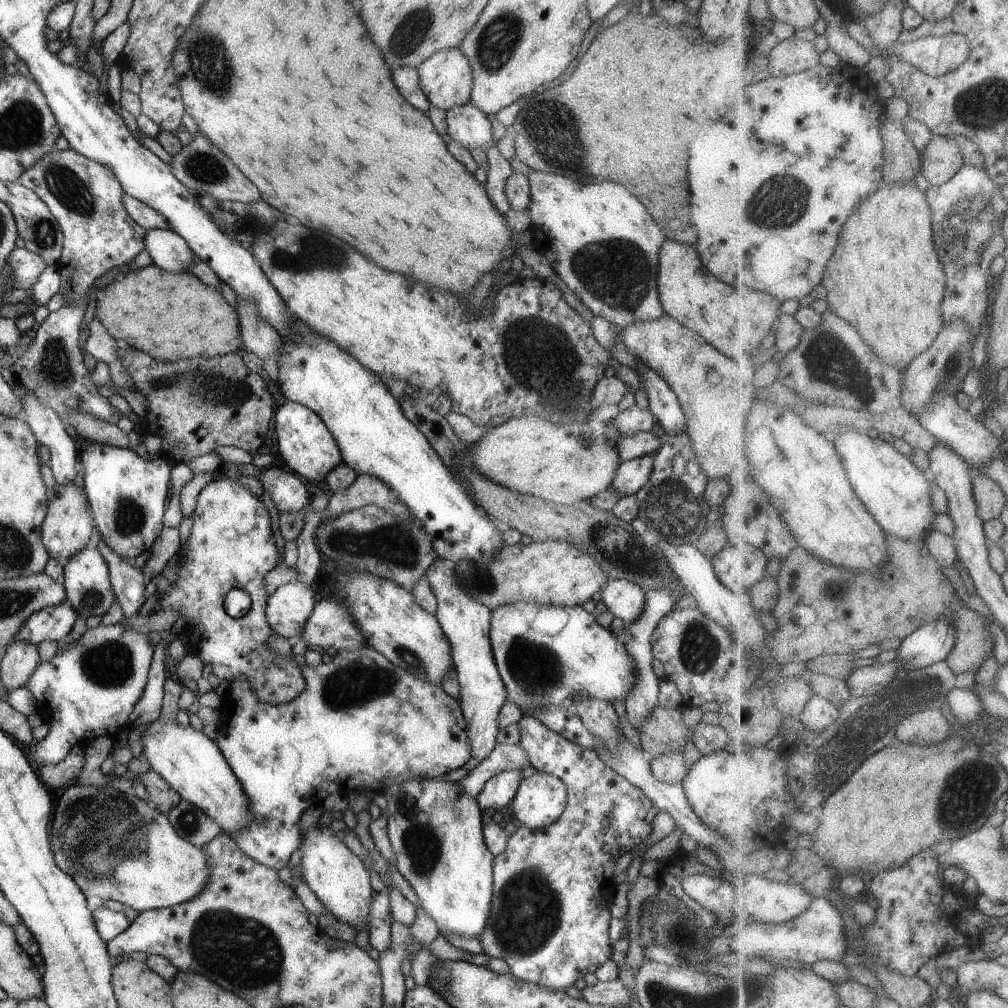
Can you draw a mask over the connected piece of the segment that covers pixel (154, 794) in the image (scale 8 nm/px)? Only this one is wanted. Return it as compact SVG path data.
M154 769L145 772L139 779L143 782L149 802L161 813L166 814L181 801L181 796Z

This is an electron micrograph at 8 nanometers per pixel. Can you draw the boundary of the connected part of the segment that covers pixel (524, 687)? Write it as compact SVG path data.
M517 602L511 605L499 606L496 610L491 612L491 631L489 634L493 657L498 667L501 679L505 684L507 690L507 700L519 706L522 711L532 713L536 709L544 707L562 707L565 709L574 708L575 702L582 697L590 697L593 699L600 699L610 704L618 702L618 700L626 700L628 693L635 687L637 681L637 670L635 662L630 656L628 649L624 646L622 641L618 641L615 634L607 628L602 627L593 613L588 613L583 607L555 607L555 606L538 606L532 603Z

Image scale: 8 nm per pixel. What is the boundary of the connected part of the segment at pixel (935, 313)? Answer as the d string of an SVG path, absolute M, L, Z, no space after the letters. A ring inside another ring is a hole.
M915 182L888 184L875 192L876 196L870 197L860 210L856 211L851 219L847 222L843 230L840 246L837 248L835 258L831 260L828 265L827 274L823 284L829 290L829 302L831 308L836 314L844 317L848 322L851 322L860 334L868 341L868 344L881 356L881 359L892 365L893 367L900 367L906 371L911 364L915 362L919 356L922 356L927 350L932 348L932 345L939 339L940 333L944 330L947 320L943 311L944 299L947 298L947 288L949 287L949 276L947 275L947 268L939 253L939 248L936 242L935 231L935 210L932 208L931 201L928 198L928 193L922 192Z

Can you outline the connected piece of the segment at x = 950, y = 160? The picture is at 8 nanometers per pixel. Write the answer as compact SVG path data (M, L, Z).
M936 135L924 152L923 174L931 186L950 182L967 163L961 144L948 135Z

